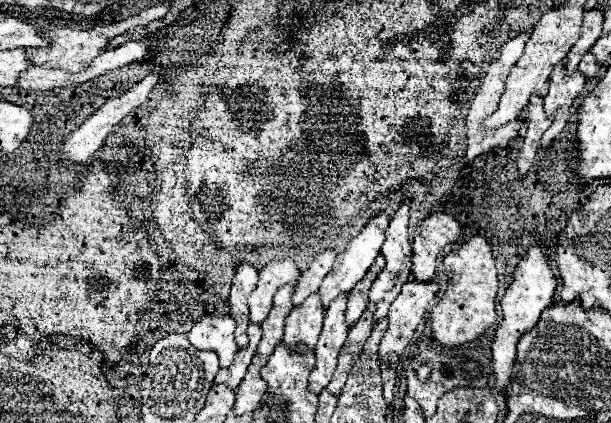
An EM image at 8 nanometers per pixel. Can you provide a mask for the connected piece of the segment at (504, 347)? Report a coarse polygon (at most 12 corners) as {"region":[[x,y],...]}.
{"region":[[528,248],[500,300],[492,340],[496,386],[504,390],[520,336],[552,304],[548,250]]}

